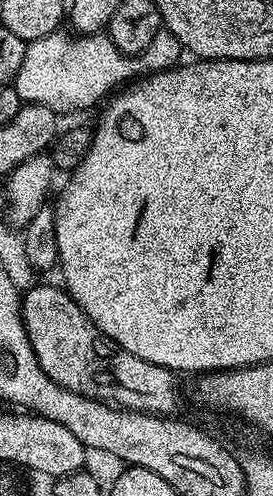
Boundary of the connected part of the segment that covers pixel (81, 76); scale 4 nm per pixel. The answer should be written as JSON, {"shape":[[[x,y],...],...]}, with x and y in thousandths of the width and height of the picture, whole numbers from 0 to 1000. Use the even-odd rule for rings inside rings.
{"shape":[[[220,58],[161,79],[121,79],[99,87],[77,145],[81,206],[147,208],[205,228],[319,224],[344,208],[374,210],[425,177],[484,157],[480,127],[484,113],[440,107],[388,67],[278,75]]]}

